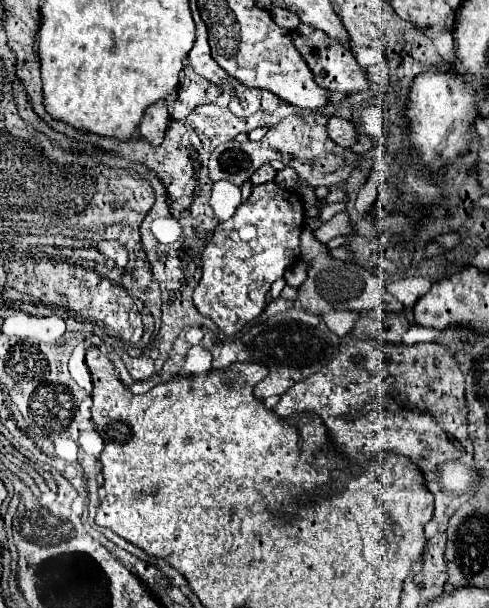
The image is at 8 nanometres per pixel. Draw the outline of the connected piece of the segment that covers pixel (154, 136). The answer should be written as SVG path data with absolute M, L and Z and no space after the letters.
M159 100L153 106L149 106L141 118L139 124L139 132L141 138L149 140L151 144L161 144L163 142L163 134L167 130L169 124L169 112L167 112L167 102Z

